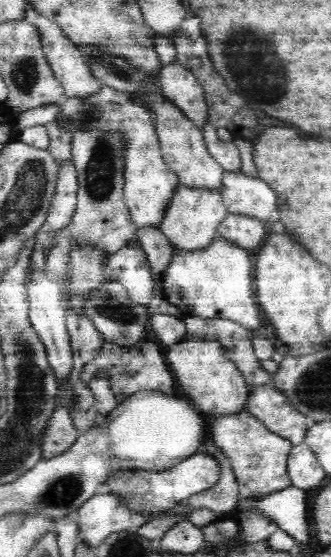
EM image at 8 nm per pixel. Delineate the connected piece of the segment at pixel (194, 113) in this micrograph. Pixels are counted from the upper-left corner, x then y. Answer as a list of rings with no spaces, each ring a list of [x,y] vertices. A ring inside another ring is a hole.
[[[179,63],[162,66],[158,79],[159,91],[178,109],[189,121],[201,129],[209,119],[207,101],[204,90],[195,76]]]

